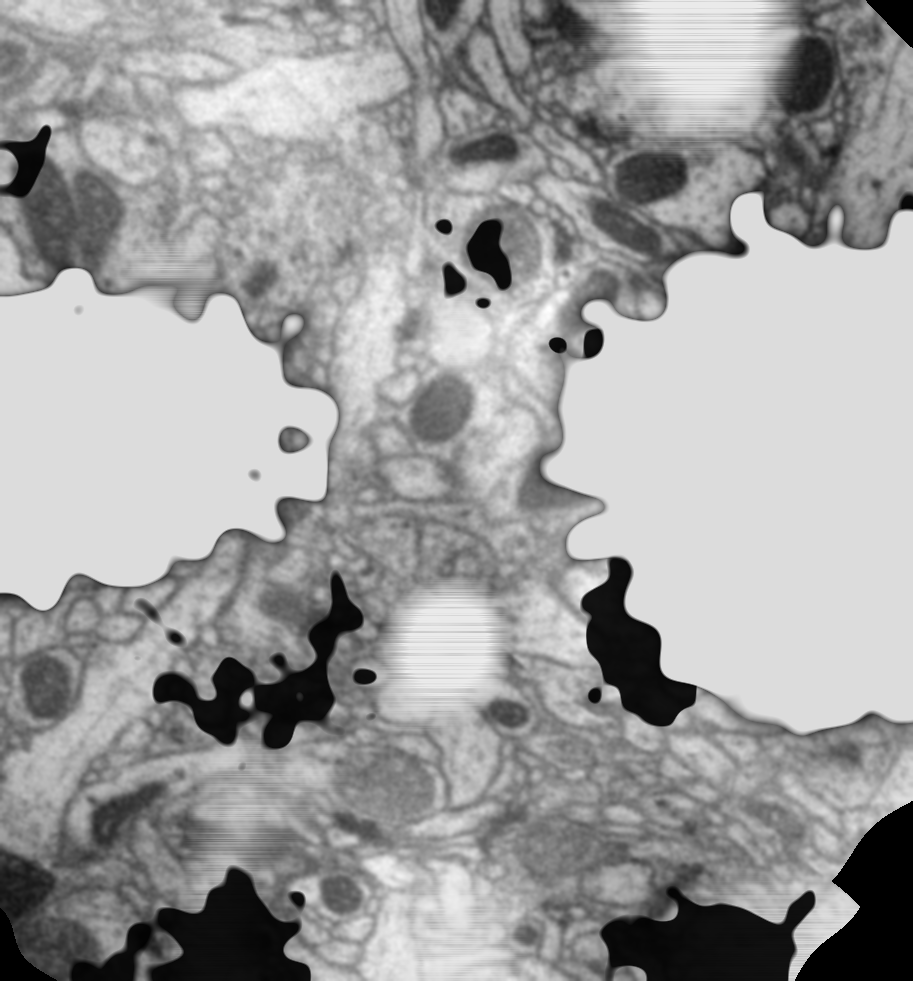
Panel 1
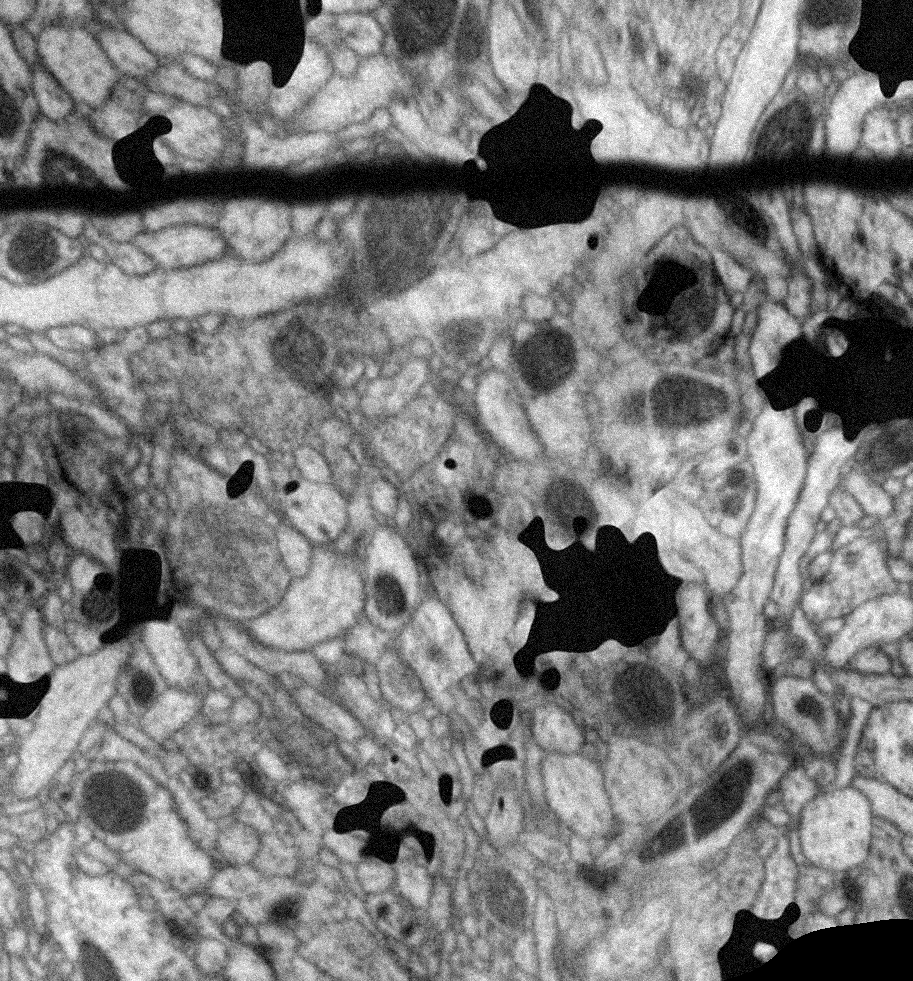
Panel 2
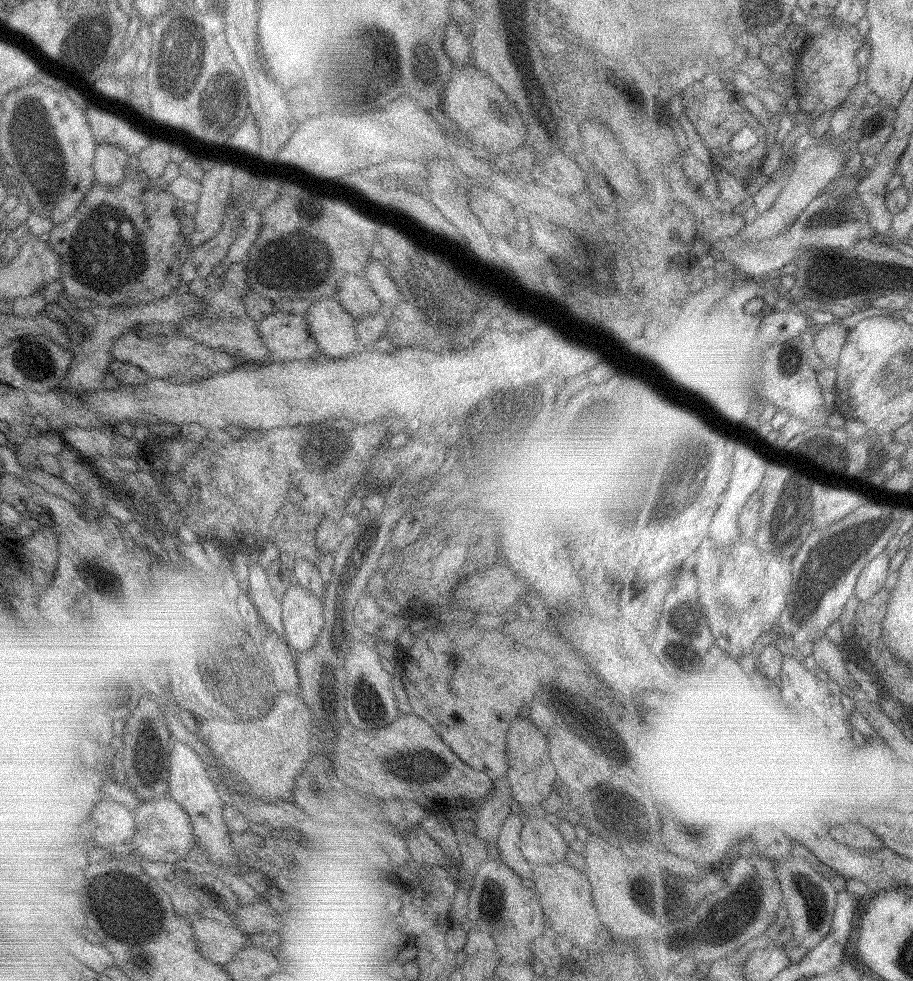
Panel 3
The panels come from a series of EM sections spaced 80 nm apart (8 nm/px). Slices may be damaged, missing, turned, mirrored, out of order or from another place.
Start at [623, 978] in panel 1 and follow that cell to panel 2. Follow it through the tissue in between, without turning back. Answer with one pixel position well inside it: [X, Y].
[240, 883]

